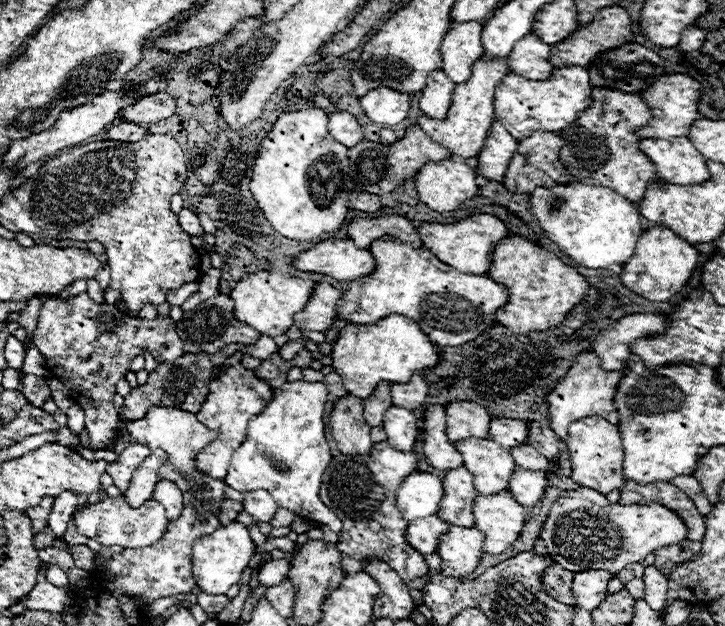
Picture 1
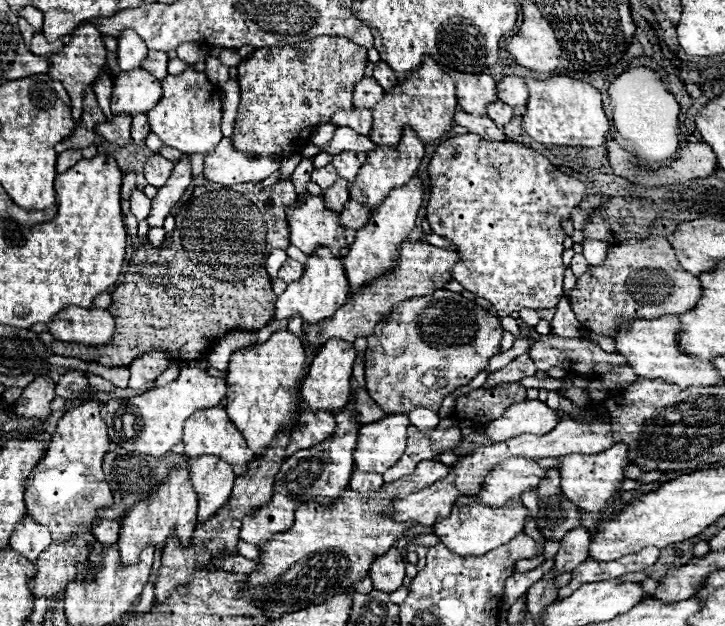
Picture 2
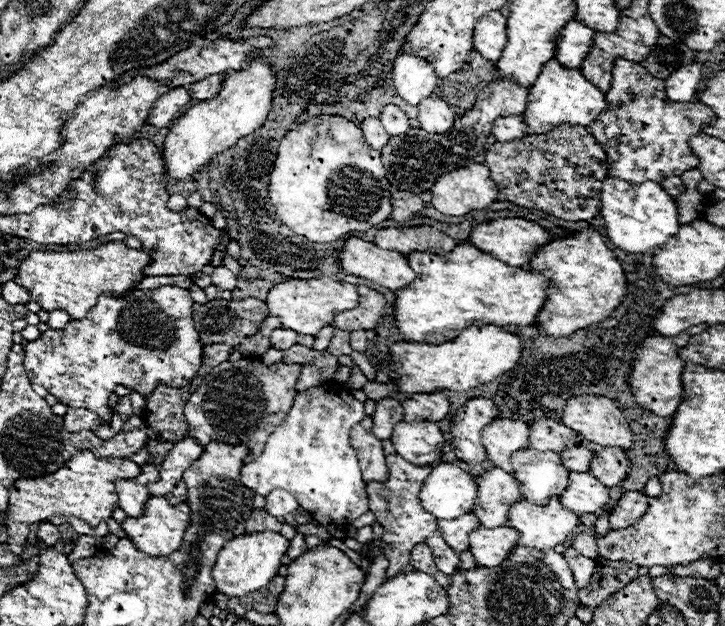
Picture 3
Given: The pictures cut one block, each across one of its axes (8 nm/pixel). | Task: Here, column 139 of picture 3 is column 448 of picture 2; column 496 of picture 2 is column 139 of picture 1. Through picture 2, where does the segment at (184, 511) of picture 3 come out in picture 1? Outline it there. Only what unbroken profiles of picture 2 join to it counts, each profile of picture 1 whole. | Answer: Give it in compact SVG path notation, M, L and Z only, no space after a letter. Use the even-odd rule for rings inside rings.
M118 496L118 498L106 498L96 504L82 504L74 510L74 526L80 534L86 538L92 538L100 542L102 546L122 546L122 548L144 548L162 538L166 532L168 520L162 504L148 500L138 510L130 508L130 504Z

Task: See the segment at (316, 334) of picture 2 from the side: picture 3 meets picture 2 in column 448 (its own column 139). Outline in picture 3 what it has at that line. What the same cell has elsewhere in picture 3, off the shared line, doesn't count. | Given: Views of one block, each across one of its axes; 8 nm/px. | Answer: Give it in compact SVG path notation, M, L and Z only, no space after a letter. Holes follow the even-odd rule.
M106 242L92 250L80 252L42 252L34 250L18 266L14 282L30 292L30 298L38 302L46 312L66 310L72 318L82 320L90 308L94 308L100 294L122 296L132 290L144 276L142 268L150 264L150 256L144 250L134 250L122 242Z

